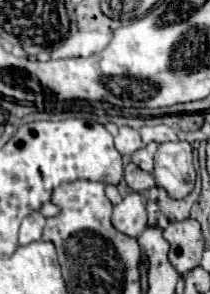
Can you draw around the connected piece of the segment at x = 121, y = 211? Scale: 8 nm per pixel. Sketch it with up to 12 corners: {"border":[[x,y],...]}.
{"border":[[130,192],[114,206],[116,230],[138,236],[146,228],[146,204]]}

